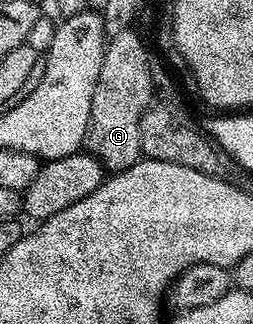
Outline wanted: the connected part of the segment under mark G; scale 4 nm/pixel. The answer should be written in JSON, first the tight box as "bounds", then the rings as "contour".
{"bounds":[85,28,153,171],"contour":[[[135,28],[110,35],[106,43],[101,76],[97,76],[97,88],[93,88],[91,123],[87,129],[85,146],[108,171],[130,171],[132,164],[144,157],[141,148],[141,116],[153,102],[151,58]]]}

